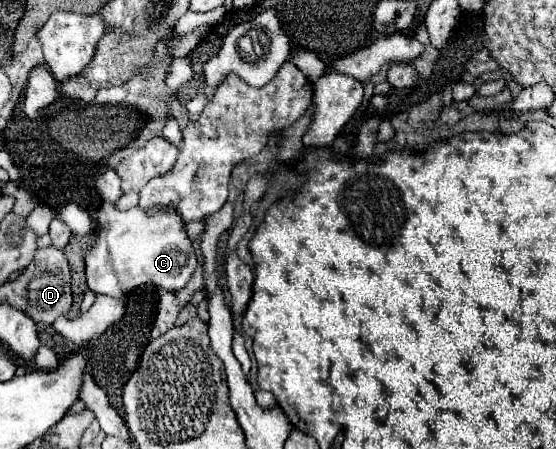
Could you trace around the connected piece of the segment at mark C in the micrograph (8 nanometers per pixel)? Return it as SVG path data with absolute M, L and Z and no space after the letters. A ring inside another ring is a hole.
M105 202L97 210L95 238L95 244L85 254L87 290L95 294L121 298L141 284L155 284L159 288L167 288L167 292L177 292L189 282L197 266L195 248L185 236L183 220L173 208L149 212L131 208L127 212L119 212L111 202Z

